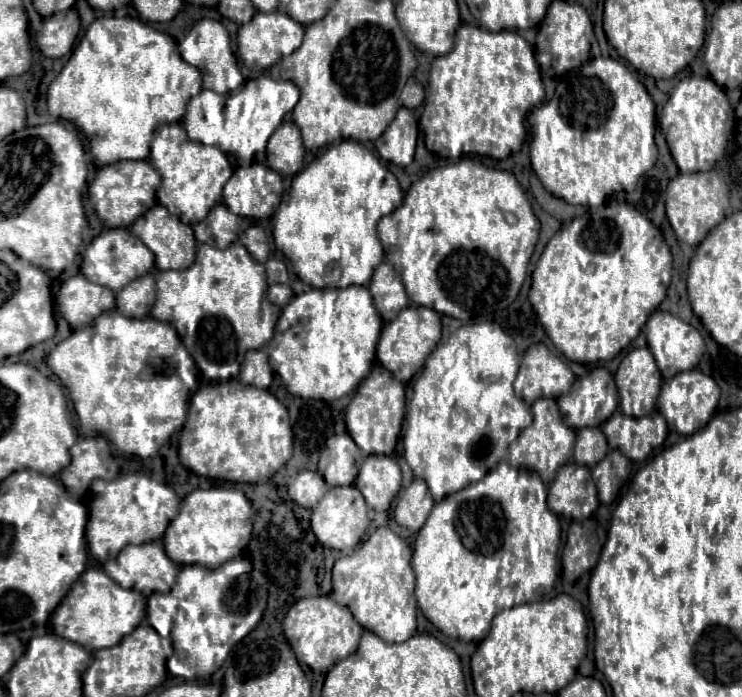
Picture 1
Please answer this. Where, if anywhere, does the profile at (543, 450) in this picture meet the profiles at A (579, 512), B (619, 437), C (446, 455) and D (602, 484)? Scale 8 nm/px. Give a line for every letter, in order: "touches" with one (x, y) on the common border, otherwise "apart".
A: touches (556, 472)
B: apart
C: touches (530, 422)
D: apart

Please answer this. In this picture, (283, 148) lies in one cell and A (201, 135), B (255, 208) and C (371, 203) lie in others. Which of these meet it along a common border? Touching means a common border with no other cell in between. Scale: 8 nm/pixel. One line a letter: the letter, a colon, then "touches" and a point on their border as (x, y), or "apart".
A: touches (271, 134)
B: touches (276, 171)
C: touches (298, 172)

